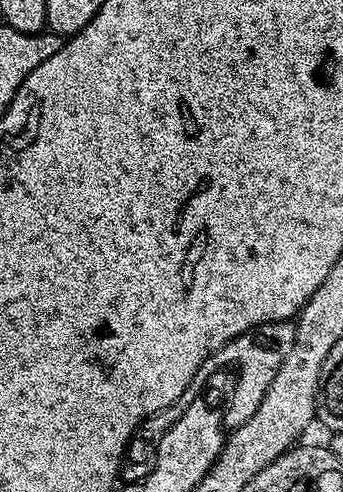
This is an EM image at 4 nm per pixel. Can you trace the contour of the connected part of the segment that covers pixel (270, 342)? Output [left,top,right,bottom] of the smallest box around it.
[138,321,295,443]

